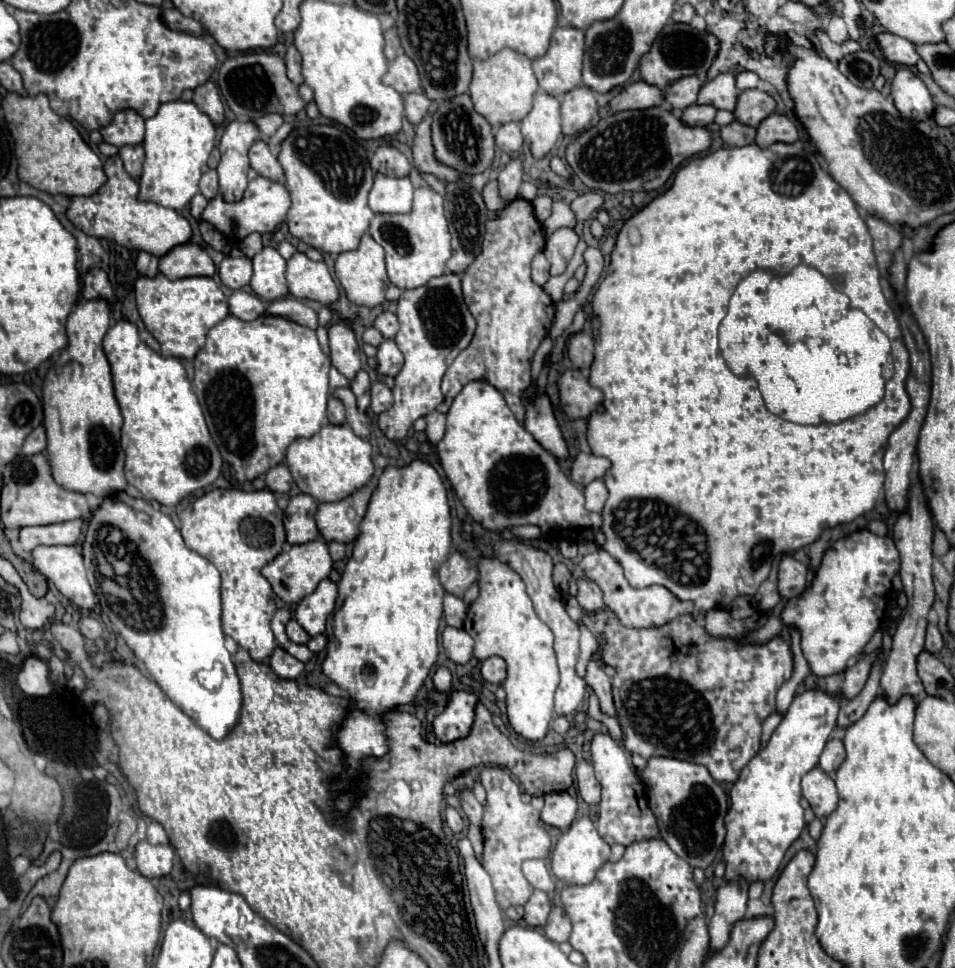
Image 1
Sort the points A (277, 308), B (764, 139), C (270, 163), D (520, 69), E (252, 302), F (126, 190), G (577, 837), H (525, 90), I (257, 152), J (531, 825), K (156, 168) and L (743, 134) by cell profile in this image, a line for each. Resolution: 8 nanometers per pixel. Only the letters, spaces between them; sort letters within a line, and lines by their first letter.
A
B
C I
D H
E
F
G
J
K
L

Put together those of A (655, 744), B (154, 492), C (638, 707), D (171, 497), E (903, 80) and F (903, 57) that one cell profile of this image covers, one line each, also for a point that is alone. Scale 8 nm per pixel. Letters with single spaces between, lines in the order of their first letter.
A C
B D
E
F

